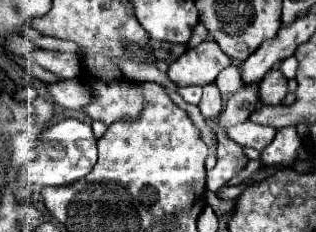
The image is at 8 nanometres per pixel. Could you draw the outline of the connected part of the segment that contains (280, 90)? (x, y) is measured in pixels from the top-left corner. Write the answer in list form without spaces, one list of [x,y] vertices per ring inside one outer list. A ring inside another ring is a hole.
[[[269,70],[259,84],[259,102],[265,106],[281,104],[287,94],[287,78],[279,70]]]

